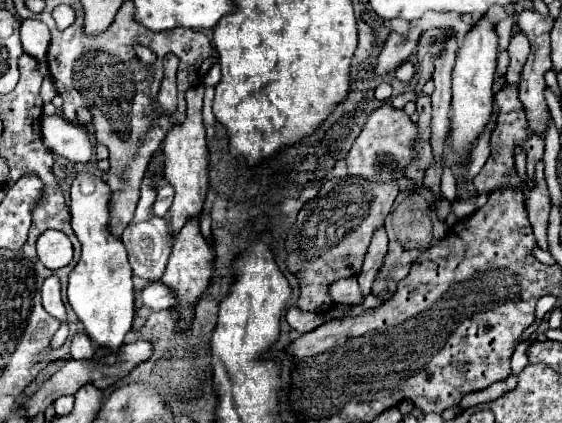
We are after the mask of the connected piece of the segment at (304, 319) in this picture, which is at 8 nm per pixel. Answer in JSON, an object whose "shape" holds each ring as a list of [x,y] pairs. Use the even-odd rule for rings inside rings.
{"shape":[[[290,308],[286,312],[286,320],[288,324],[300,332],[300,334],[306,334],[314,328],[318,328],[320,324],[324,324],[324,314],[316,314],[316,312],[302,312],[300,308]]]}

